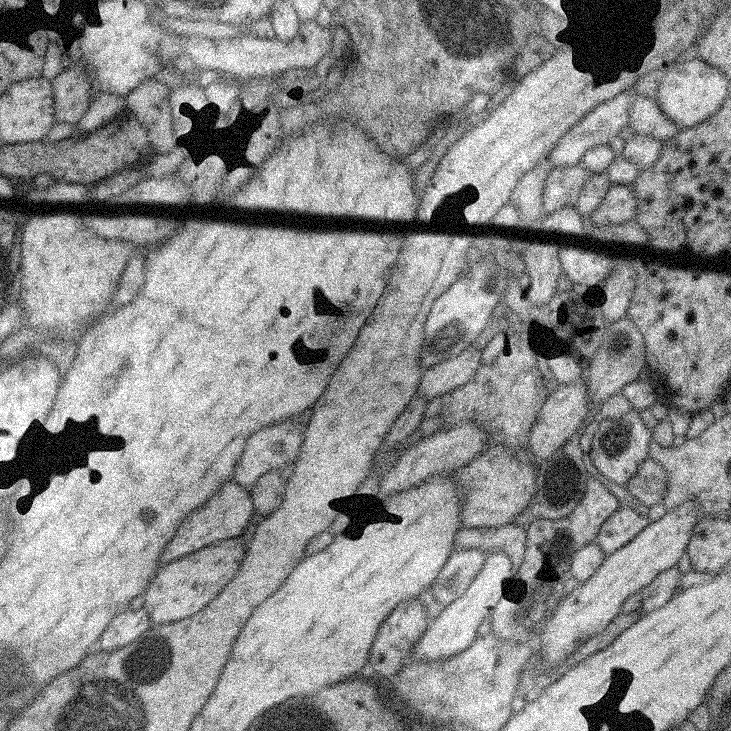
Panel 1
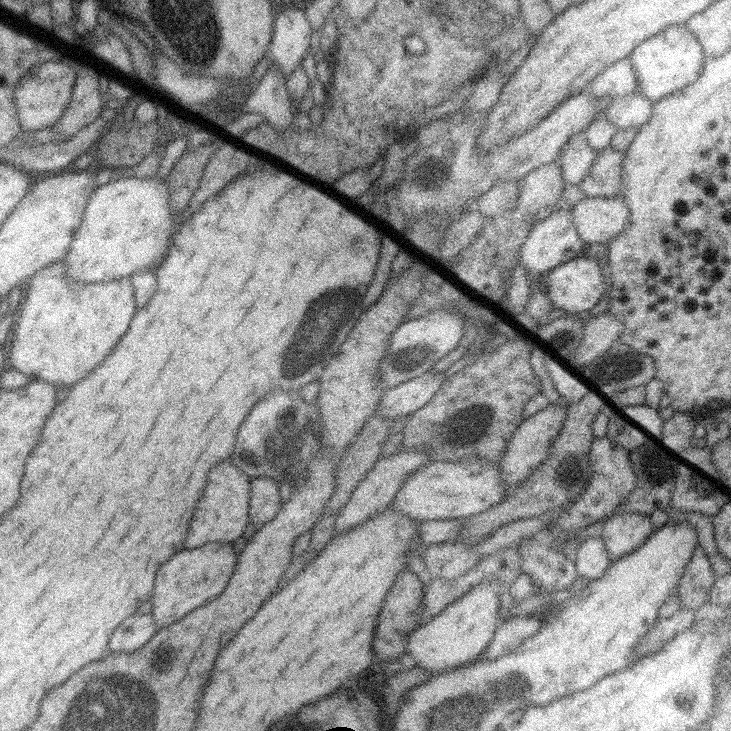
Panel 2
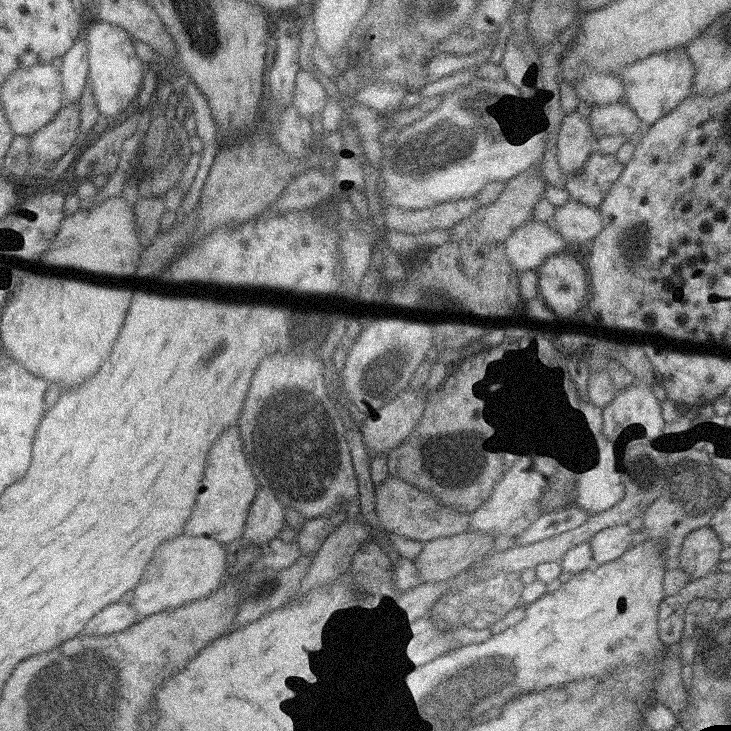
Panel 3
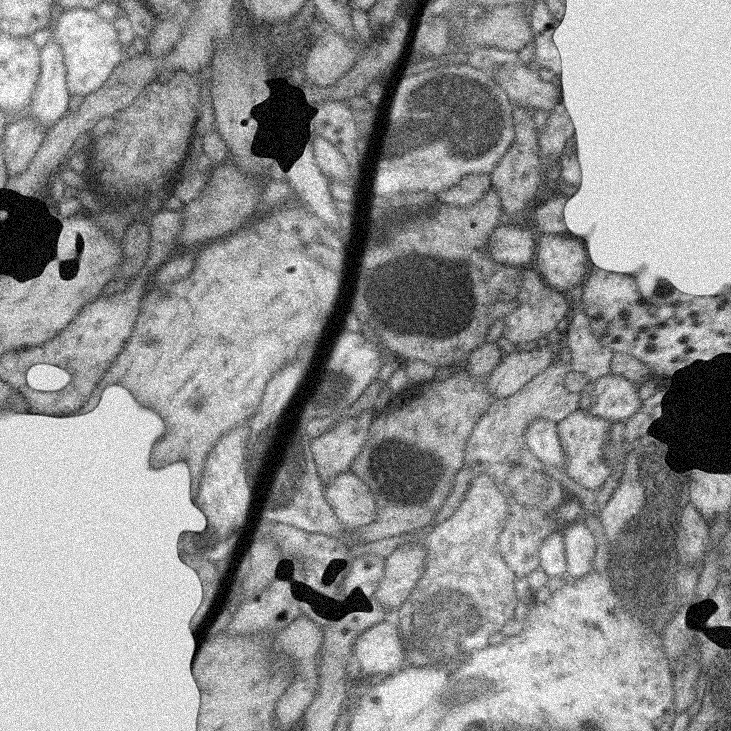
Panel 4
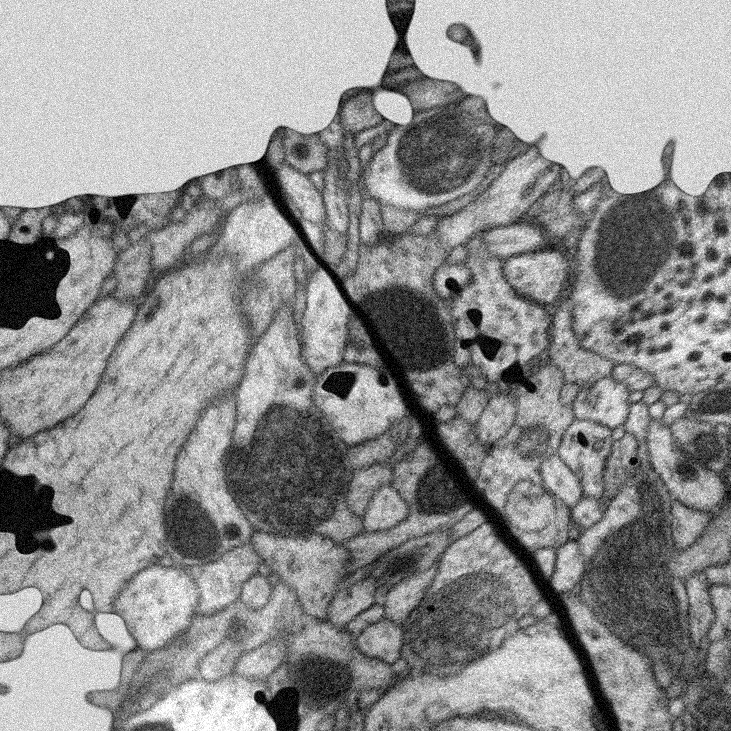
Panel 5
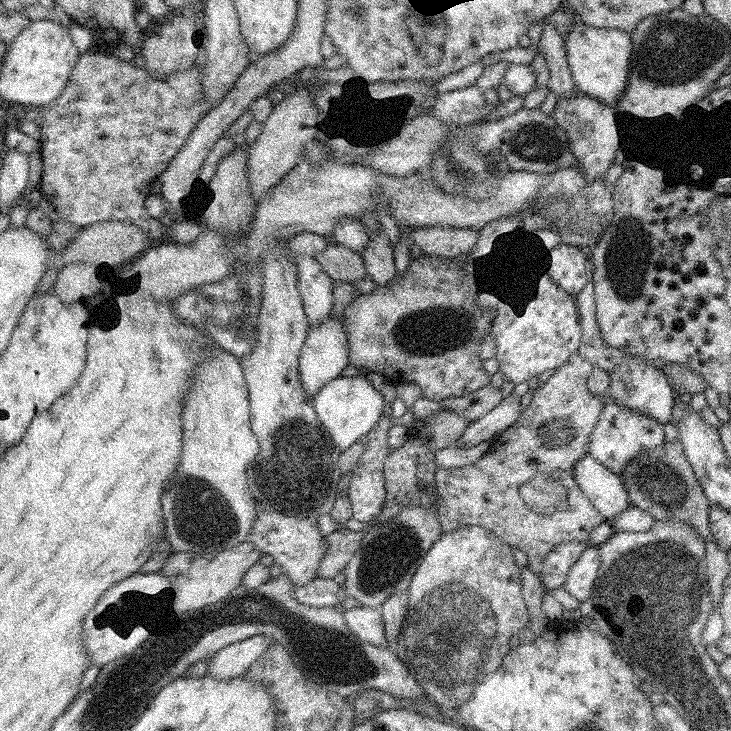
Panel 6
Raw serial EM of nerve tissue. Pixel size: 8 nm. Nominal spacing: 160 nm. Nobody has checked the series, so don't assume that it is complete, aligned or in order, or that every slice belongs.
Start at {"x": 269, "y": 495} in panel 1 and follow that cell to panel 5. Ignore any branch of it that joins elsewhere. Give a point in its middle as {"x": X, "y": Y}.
{"x": 219, "y": 585}

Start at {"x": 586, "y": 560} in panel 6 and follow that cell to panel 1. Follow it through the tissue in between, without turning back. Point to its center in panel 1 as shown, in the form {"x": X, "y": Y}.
{"x": 625, "y": 525}

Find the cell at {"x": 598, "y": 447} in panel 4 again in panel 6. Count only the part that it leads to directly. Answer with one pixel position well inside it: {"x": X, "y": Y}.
{"x": 621, "y": 434}

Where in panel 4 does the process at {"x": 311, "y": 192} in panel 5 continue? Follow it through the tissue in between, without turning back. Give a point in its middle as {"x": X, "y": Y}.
{"x": 333, "y": 161}

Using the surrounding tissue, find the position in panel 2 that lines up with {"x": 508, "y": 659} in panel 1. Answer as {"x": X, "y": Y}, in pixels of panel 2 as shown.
{"x": 523, "y": 659}

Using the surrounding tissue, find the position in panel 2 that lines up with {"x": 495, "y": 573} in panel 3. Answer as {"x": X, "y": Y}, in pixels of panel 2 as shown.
{"x": 508, "y": 566}

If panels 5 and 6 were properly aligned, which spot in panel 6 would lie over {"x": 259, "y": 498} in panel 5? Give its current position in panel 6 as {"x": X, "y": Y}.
{"x": 278, "y": 492}

